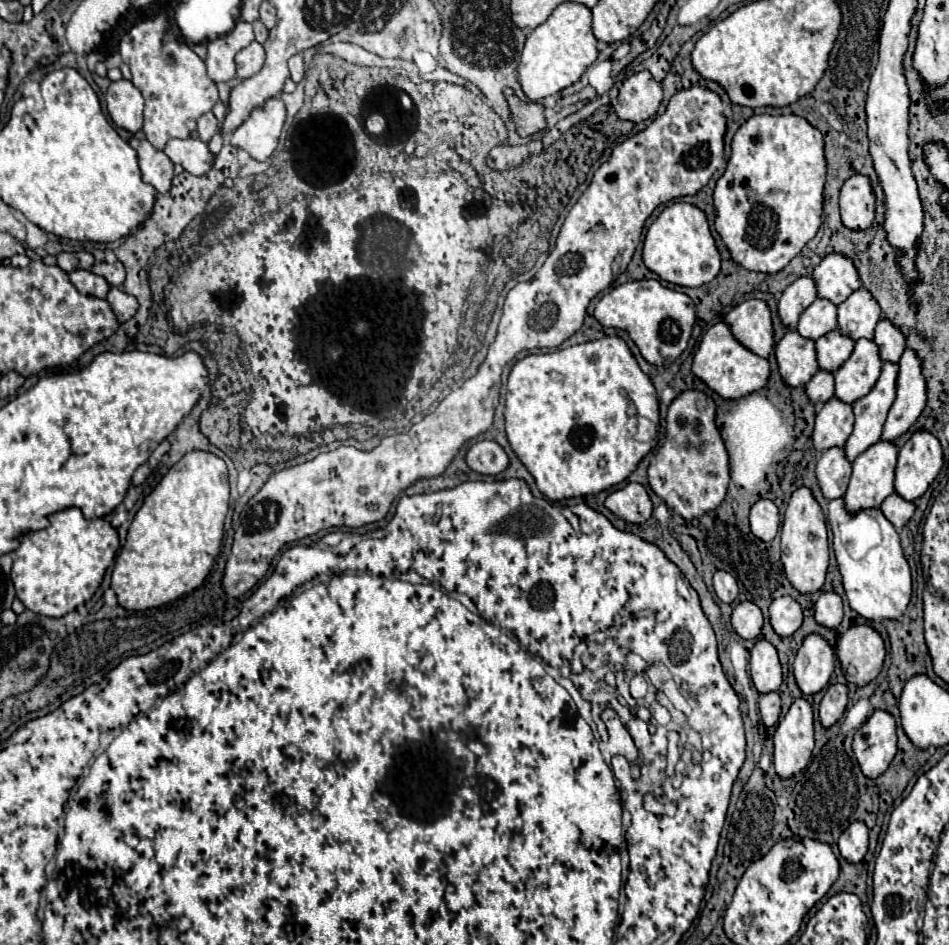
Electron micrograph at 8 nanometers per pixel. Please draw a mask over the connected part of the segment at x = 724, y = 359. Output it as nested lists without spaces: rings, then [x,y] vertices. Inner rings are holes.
[[[718,322],[702,336],[702,342],[692,360],[692,374],[700,378],[710,390],[714,390],[720,398],[742,398],[766,386],[770,376],[770,364],[766,358],[760,358],[746,350],[732,336],[730,328],[724,322]]]

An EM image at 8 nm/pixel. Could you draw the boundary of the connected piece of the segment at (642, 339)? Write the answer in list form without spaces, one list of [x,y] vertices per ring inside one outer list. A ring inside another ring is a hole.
[[[638,280],[620,284],[604,294],[594,308],[594,318],[604,328],[626,330],[648,364],[664,366],[674,362],[686,350],[696,310],[686,294],[662,286],[658,280]]]

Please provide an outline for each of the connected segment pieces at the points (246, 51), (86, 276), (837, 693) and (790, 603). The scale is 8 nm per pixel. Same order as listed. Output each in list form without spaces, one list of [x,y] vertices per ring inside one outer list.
[[[258,42],[248,44],[236,54],[236,66],[238,66],[238,78],[248,78],[256,74],[264,64],[264,48]]]
[[[72,270],[68,276],[70,276],[70,282],[76,286],[76,290],[86,296],[106,298],[110,290],[110,284],[102,276],[92,274],[90,270]]]
[[[832,684],[826,690],[826,694],[824,694],[822,702],[820,702],[820,708],[818,708],[820,724],[824,728],[834,726],[842,718],[844,710],[846,710],[846,702],[848,702],[848,688],[844,684]]]
[[[782,596],[770,604],[770,624],[782,638],[792,636],[802,626],[802,608],[790,596]]]

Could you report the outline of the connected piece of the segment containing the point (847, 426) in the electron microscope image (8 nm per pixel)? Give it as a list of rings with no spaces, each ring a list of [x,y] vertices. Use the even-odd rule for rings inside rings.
[[[838,398],[828,400],[816,414],[816,426],[812,434],[814,448],[818,452],[824,452],[828,448],[842,448],[852,432],[852,424],[852,406],[840,402]]]

